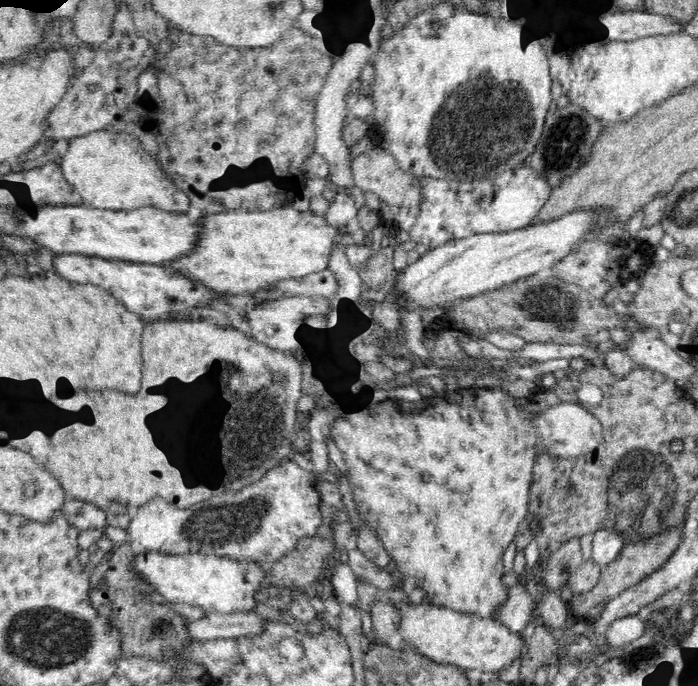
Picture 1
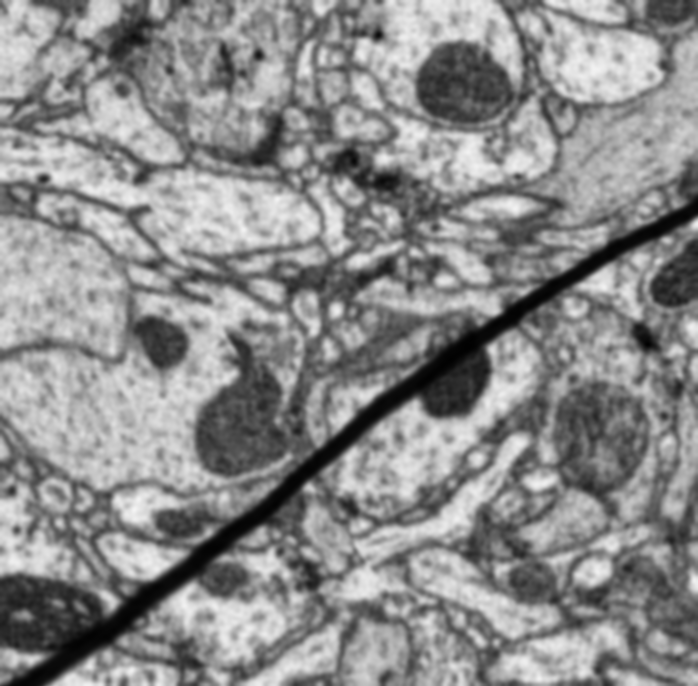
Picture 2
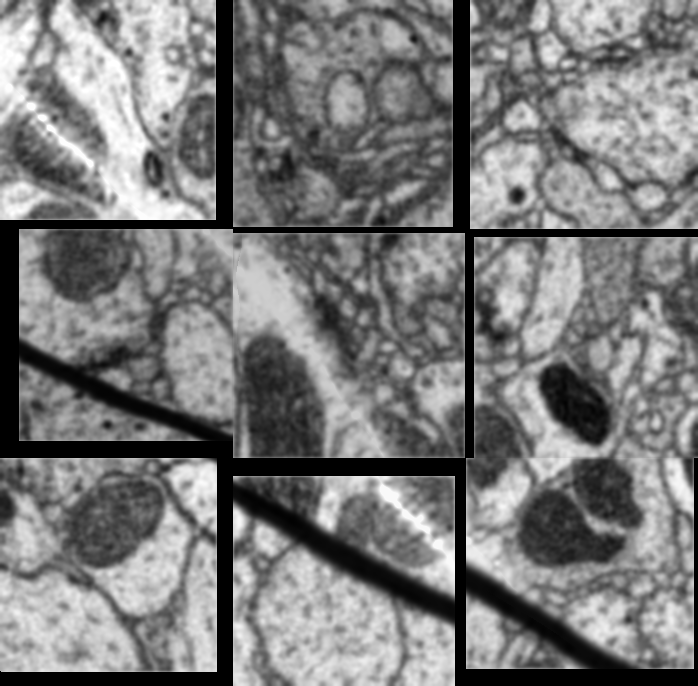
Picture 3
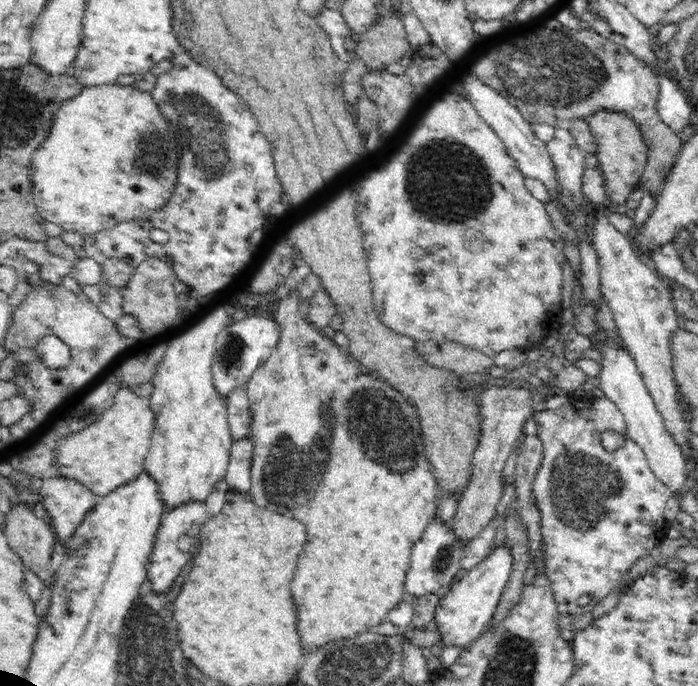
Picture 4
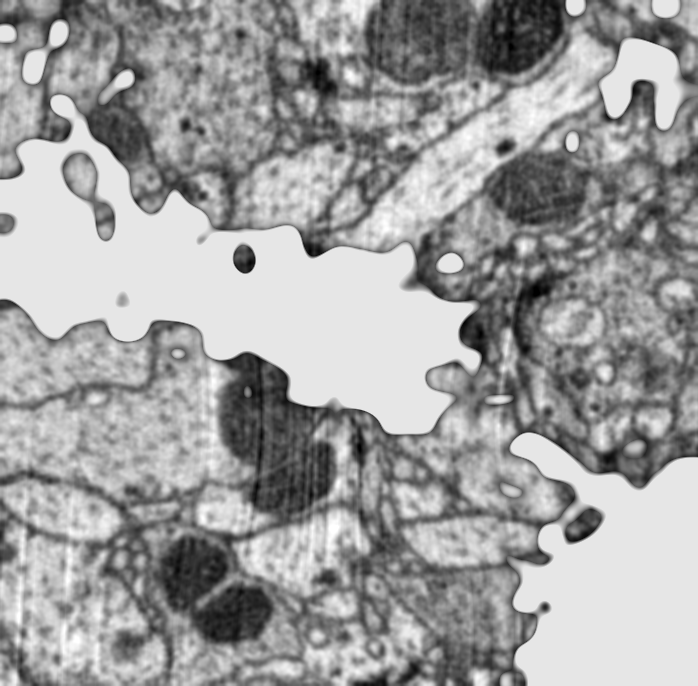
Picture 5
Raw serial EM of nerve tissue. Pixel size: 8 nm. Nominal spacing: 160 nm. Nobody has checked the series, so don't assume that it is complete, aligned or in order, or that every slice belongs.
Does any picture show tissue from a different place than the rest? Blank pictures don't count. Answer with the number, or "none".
none

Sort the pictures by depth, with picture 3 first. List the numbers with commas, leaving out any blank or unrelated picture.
3, 5, 1, 2, 4

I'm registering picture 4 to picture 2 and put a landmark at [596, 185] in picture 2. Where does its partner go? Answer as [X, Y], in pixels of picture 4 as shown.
[273, 45]

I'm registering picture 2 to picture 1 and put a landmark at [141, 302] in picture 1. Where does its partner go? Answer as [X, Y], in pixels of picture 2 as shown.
[135, 255]

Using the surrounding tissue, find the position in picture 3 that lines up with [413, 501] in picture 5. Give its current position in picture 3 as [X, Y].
[526, 305]

